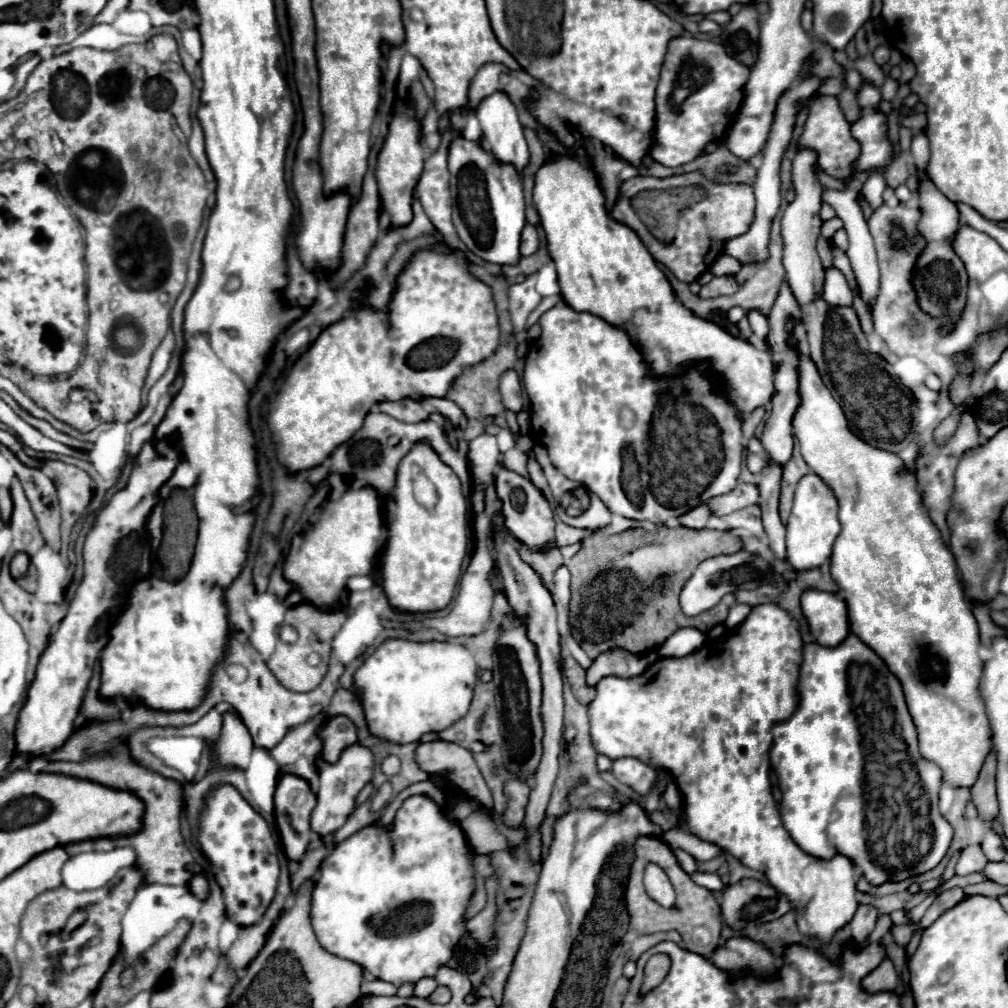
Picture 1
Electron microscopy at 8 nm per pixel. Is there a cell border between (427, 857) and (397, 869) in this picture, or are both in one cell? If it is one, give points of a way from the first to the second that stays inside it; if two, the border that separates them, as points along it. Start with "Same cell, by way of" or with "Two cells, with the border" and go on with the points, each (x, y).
Same cell, by way of (426, 857)

